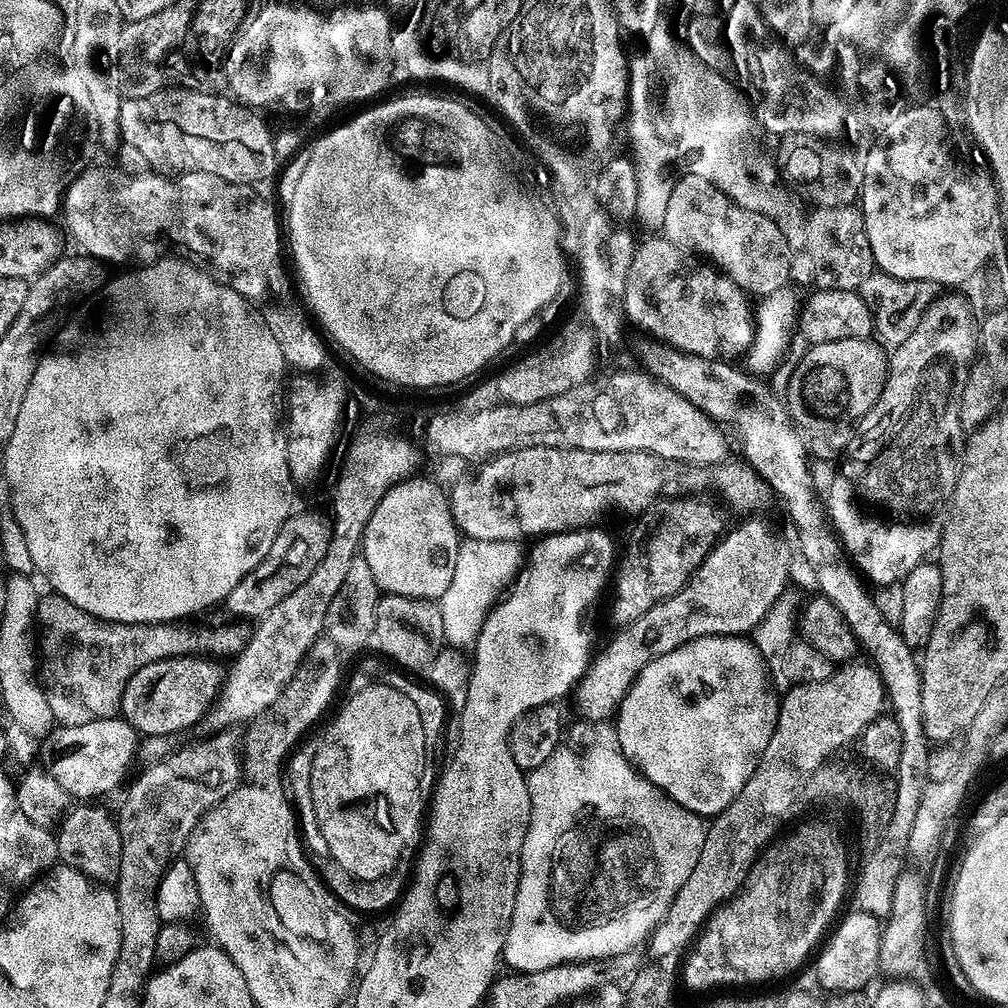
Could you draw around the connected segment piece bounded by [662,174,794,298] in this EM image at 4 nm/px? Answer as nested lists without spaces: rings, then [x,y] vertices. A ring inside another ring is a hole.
[[[685,174],[681,180],[677,179],[673,183],[670,190],[670,202],[666,202],[666,214],[664,215],[662,231],[664,231],[662,232],[663,239],[674,242],[674,246],[678,246],[683,252],[691,252],[693,256],[703,258],[707,263],[715,266],[724,275],[729,276],[749,297],[763,298],[783,293],[785,291],[783,288],[787,286],[788,279],[792,276],[792,256],[794,256],[794,250],[786,242],[782,230],[778,230],[778,226],[774,226],[774,222],[770,218],[766,218],[762,214],[754,214],[754,210],[746,210],[746,206],[738,206],[738,202],[734,202],[722,190],[718,190],[718,186],[714,182],[710,182],[701,176]]]

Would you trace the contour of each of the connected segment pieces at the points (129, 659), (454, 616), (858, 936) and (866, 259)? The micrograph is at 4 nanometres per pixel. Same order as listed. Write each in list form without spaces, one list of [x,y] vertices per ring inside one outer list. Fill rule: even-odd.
[[[55,594],[41,595],[37,602],[35,623],[38,625],[38,683],[57,725],[69,728],[82,726],[101,718],[117,715],[126,682],[142,666],[170,658],[174,652],[168,648],[168,624],[114,624],[101,622],[96,617],[78,610],[66,598]]]
[[[465,539],[461,543],[456,551],[452,584],[446,586],[446,594],[442,594],[438,601],[444,639],[449,645],[464,650],[475,641],[485,613],[495,603],[517,567],[516,548],[515,543],[494,540]]]
[[[859,910],[831,929],[826,943],[815,957],[814,971],[825,993],[858,992],[867,989],[868,983],[880,972],[880,937],[882,924],[877,917]],[[840,924],[840,925],[839,925]],[[828,942],[828,945],[826,945]],[[820,954],[820,957],[818,957]]]
[[[853,205],[846,207],[813,207],[805,217],[804,246],[812,278],[818,290],[857,291],[862,282],[872,275],[875,264],[866,238],[864,216]]]

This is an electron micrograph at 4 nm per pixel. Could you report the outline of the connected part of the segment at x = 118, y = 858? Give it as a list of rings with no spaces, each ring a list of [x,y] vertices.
[[[80,802],[77,805],[77,808],[69,807],[63,813],[54,832],[59,863],[76,868],[98,884],[115,885],[122,866],[122,838],[119,823],[114,819],[113,813],[111,816],[106,809],[95,808],[95,803]]]

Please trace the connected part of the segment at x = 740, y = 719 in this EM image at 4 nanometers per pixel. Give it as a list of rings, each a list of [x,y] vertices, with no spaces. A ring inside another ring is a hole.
[[[703,636],[678,646],[678,650],[670,650],[670,654],[662,654],[658,658],[654,658],[633,678],[628,692],[620,700],[620,707],[614,713],[616,747],[641,776],[645,776],[665,796],[669,796],[675,804],[681,804],[695,816],[714,818],[718,813],[725,812],[730,806],[730,802],[734,802],[734,798],[738,798],[742,786],[746,786],[750,774],[754,774],[762,750],[766,750],[766,742],[770,742],[772,725],[775,723],[774,700],[768,697],[768,686],[764,682],[764,670],[761,666],[764,667],[761,657],[753,645],[747,639],[738,636]]]

